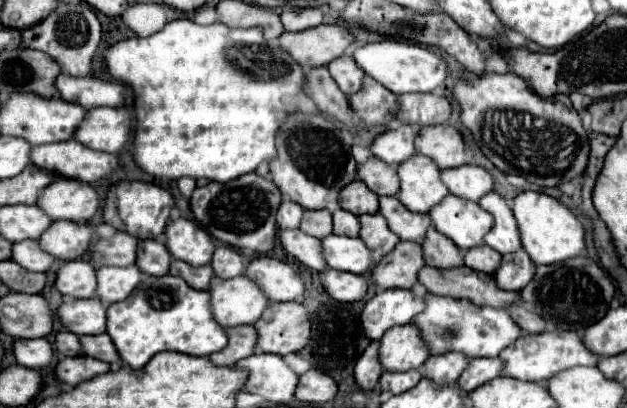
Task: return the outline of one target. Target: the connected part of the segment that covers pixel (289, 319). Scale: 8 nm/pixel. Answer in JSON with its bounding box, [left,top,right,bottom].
[254,302,312,356]

